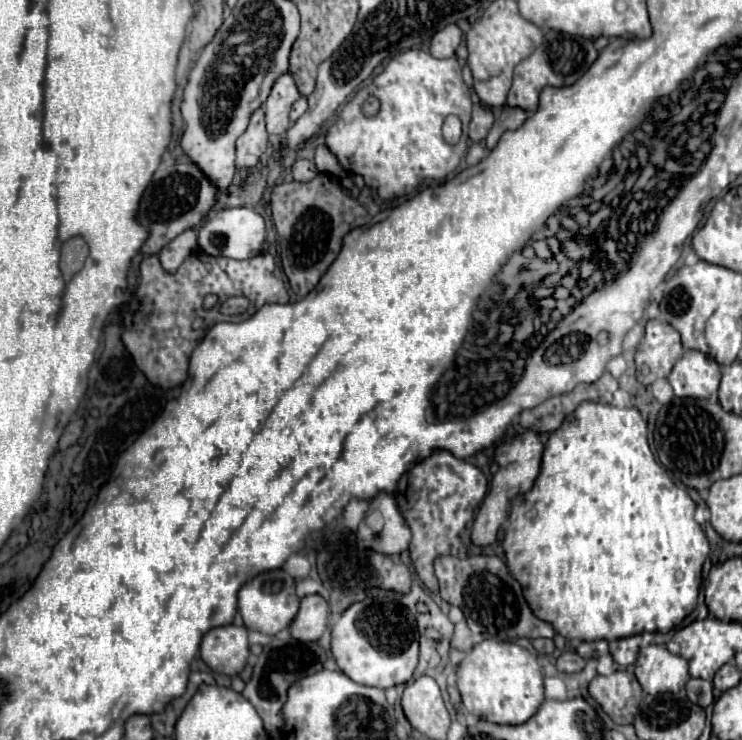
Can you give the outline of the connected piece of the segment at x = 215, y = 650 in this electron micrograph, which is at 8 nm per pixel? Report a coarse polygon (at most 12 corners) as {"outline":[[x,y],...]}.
{"outline":[[246,627],[208,631],[202,661],[216,673],[238,675],[248,661]]}

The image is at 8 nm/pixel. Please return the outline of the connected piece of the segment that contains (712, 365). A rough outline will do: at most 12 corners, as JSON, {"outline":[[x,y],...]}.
{"outline":[[684,351],[670,381],[676,397],[708,399],[720,367],[710,355]]}

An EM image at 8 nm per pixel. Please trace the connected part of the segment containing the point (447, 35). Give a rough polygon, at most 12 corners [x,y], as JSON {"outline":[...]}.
{"outline":[[458,25],[444,27],[432,37],[434,57],[454,57],[462,41]]}

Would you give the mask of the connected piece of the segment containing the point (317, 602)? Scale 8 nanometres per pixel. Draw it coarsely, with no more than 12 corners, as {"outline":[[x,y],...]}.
{"outline":[[308,595],[290,625],[294,639],[318,641],[328,631],[330,605]]}

